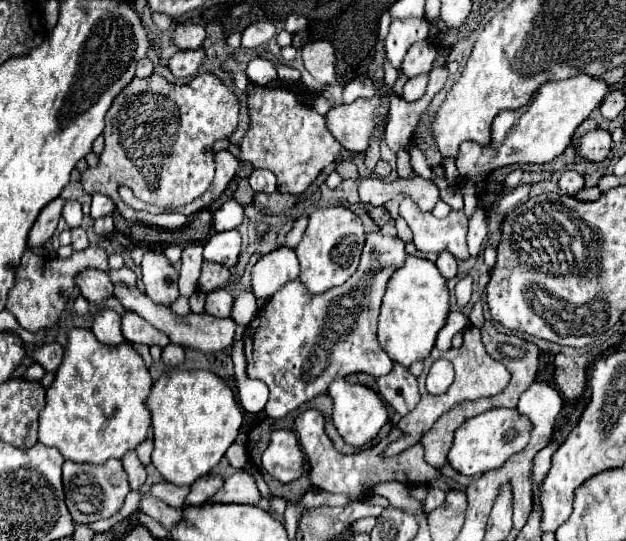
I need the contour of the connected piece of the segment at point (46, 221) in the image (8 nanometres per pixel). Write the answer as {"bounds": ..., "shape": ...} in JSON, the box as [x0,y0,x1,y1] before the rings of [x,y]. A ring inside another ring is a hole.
{"bounds":[31,197,65,247],"shape":[[[57,197],[55,201],[51,201],[47,205],[47,209],[43,209],[35,221],[35,225],[31,227],[31,247],[41,247],[45,241],[49,241],[49,237],[55,233],[61,211],[63,211],[65,199]]]}

